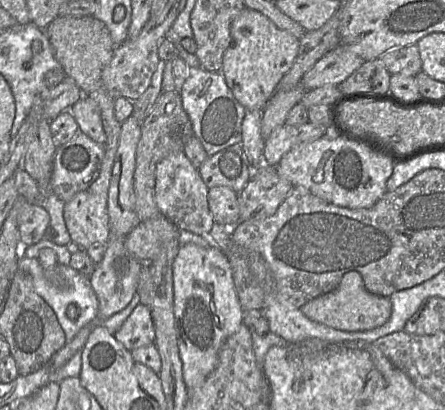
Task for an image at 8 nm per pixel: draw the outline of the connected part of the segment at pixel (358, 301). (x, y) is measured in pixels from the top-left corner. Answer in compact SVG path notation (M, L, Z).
M348 271L343 275L336 289L308 301L300 309L309 319L331 328L364 331L384 325L391 316L392 304L389 297L368 292L359 272Z

